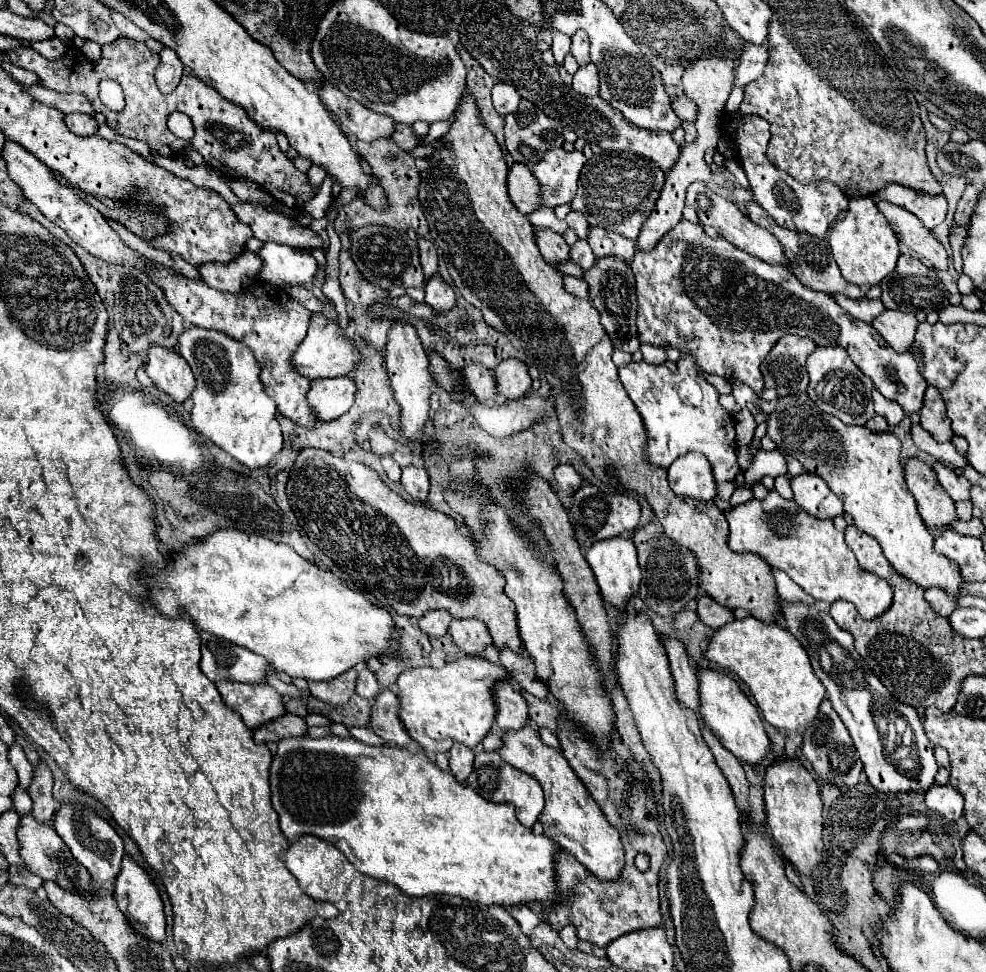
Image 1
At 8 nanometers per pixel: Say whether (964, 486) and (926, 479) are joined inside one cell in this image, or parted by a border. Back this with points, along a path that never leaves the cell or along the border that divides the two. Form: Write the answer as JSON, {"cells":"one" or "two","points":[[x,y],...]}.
{"cells":"two","points":[[932,465],[937,475],[937,482],[940,482],[940,485],[948,493],[949,498],[952,498],[952,501],[955,501],[955,503]]}

